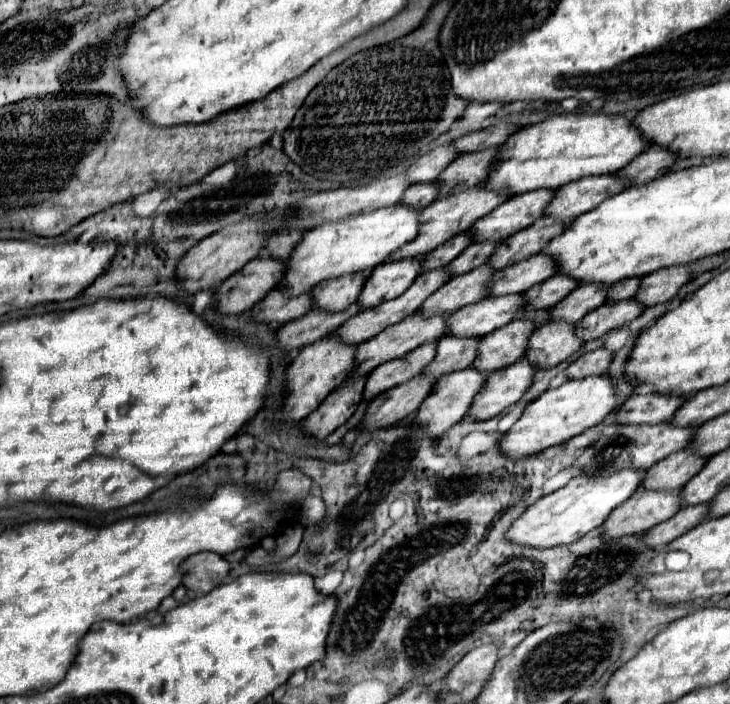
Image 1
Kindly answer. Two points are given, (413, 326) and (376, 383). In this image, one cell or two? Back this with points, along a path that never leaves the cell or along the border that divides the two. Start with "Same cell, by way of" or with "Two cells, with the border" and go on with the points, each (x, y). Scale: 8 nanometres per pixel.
Two cells, with the border (368, 375), (377, 366), (382, 366), (385, 362), (392, 359), (402, 358), (405, 354), (409, 354), (411, 350), (415, 350), (415, 348), (425, 344)

